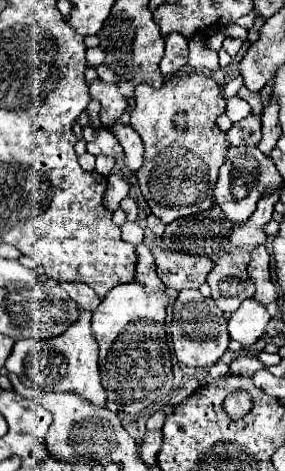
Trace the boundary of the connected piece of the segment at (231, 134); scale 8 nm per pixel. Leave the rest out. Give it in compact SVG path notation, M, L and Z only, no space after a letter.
M251 114L249 118L233 124L233 128L227 132L227 138L233 146L235 146L235 142L241 146L257 144L261 138L261 120Z

